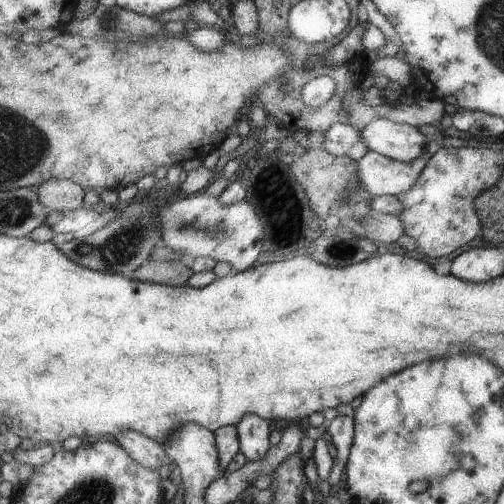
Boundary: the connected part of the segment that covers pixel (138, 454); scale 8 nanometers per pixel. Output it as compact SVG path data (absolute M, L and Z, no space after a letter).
M135 430L123 432L117 440L145 468L160 470L160 468L172 462L169 454L159 441L153 440L144 434L139 434Z

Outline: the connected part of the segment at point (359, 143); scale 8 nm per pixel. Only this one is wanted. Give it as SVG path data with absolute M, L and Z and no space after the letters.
M335 123L325 134L320 146L329 150L331 154L353 158L360 161L370 150L361 138L361 132L353 125Z

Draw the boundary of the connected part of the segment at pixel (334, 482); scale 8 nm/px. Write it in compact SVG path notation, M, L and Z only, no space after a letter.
M338 414L327 425L327 432L332 437L332 442L335 444L337 450L333 472L327 478L330 487L337 487L339 482L345 481L347 463L349 462L351 447L353 446L356 435L355 425L354 418L351 418L351 416L343 416L343 414Z

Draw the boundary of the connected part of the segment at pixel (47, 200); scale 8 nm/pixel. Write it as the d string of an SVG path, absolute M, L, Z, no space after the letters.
M52 178L37 188L43 206L51 211L75 210L83 206L87 190L72 180Z

